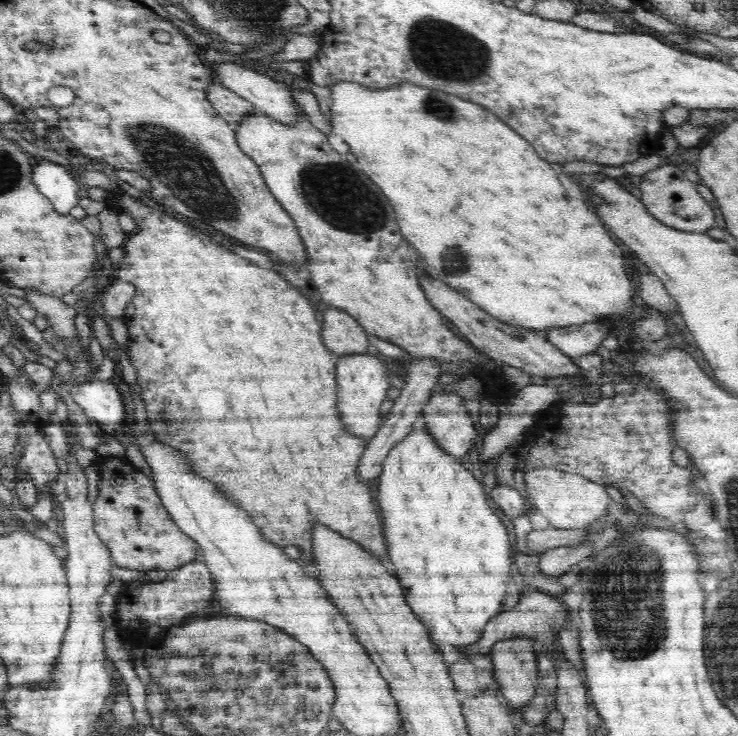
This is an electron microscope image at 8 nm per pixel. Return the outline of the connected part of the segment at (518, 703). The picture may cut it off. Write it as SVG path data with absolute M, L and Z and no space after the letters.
M530 637L504 639L492 646L489 652L493 662L493 682L496 682L500 697L508 707L522 707L536 694L538 682L537 654L534 640Z

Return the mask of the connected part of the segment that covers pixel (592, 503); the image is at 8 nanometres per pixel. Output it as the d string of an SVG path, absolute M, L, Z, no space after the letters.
M551 467L530 468L524 474L528 499L534 510L540 510L554 528L586 529L594 520L606 516L614 504L602 484L580 476L579 473L564 472Z

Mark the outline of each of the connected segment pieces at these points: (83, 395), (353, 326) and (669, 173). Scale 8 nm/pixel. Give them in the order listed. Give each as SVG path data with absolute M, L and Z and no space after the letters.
M97 379L96 381L88 382L88 384L80 384L80 386L69 390L74 403L78 404L85 412L88 422L90 424L98 424L104 433L114 434L116 431L123 429L125 424L123 398L116 386L111 380Z
M324 307L322 313L321 340L330 353L341 357L367 352L370 336L354 317L336 307Z
M674 165L659 166L641 176L640 200L645 210L650 212L662 224L684 232L704 233L714 228L714 212L704 202L704 198L696 189L680 167Z

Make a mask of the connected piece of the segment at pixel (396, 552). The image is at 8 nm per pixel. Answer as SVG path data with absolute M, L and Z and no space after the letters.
M409 432L405 437L389 449L388 457L385 458L383 469L379 476L378 484L378 504L382 510L383 533L385 541L387 542L387 549L390 560L396 568L396 577L400 584L404 584L404 594L408 592L408 604L412 604L412 612L416 612L416 616L420 616L420 620L424 620L424 624L428 624L428 628L432 628L432 641L436 650L442 650L440 646L470 646L476 644L484 632L486 622L490 622L494 616L498 616L501 612L506 612L512 607L520 604L523 595L523 588L512 581L512 577L508 573L512 562L510 541L508 541L508 534L506 534L506 527L492 508L488 508L488 498L482 490L482 486L472 478L470 472L466 472L462 468L462 464L454 457L446 454L437 444L433 438L424 432Z

